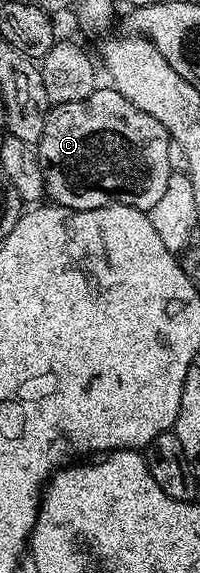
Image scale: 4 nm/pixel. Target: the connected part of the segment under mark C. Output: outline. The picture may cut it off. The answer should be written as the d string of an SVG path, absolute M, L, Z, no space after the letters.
M100 87L93 95L89 95L89 99L81 99L81 103L61 103L48 112L45 119L45 131L37 143L39 169L43 173L43 192L54 204L63 205L66 209L96 209L106 205L128 205L134 209L149 211L153 207L153 203L158 203L161 195L165 195L165 183L169 183L172 175L169 163L171 144L173 144L173 140L170 133L167 132L167 128L161 123L157 123L157 119L153 119L153 115L145 115L145 111L133 107L133 103L129 103L129 99L125 99L113 87Z

